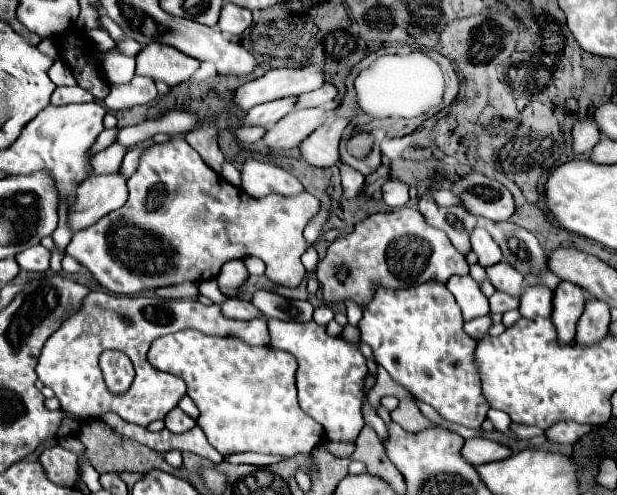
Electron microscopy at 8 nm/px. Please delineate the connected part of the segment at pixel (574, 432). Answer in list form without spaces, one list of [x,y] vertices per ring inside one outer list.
[[[559,421],[557,425],[551,425],[545,435],[547,439],[551,441],[557,441],[557,443],[573,443],[573,441],[579,441],[583,435],[587,435],[589,431],[593,431],[593,425],[577,425],[577,423],[569,423],[569,421]]]

